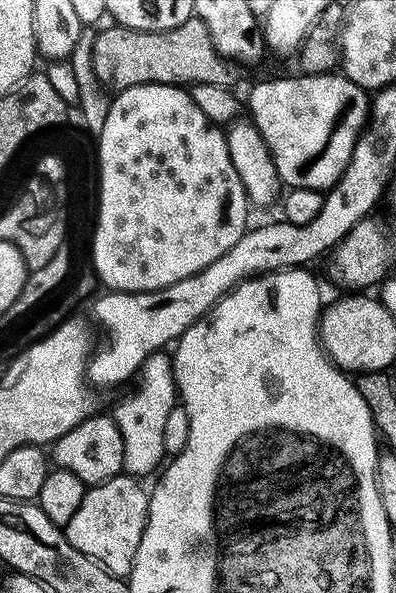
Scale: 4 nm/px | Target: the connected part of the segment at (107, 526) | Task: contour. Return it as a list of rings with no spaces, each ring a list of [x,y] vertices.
[[[128,474],[113,476],[102,484],[92,485],[86,491],[79,510],[71,522],[63,525],[65,537],[83,554],[87,554],[97,564],[103,565],[108,572],[128,577],[135,562],[135,550],[143,538],[145,523],[149,517],[149,492],[138,477]]]

